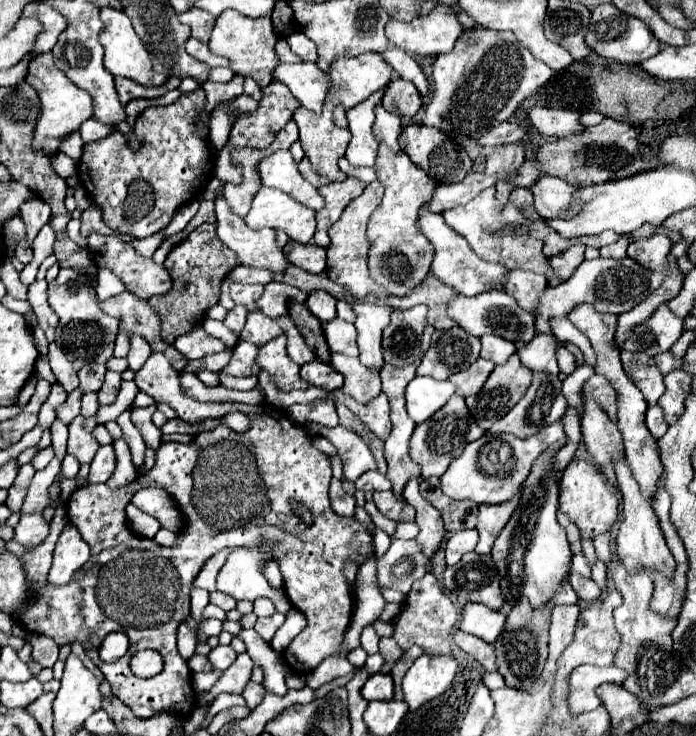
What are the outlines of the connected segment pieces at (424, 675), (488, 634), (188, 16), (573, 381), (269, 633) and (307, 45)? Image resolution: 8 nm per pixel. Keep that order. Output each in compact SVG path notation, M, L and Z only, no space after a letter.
M421 655L403 679L403 695L411 711L443 695L457 673L457 661L451 655Z
M465 603L459 629L479 635L487 643L495 643L495 639L503 631L503 623L505 615L501 611L493 611L483 603Z
M189 9L185 13L179 15L179 21L191 27L191 37L207 43L211 29L215 25L215 17L207 11L199 11L199 9Z
M581 365L577 367L565 381L563 381L563 395L569 403L569 407L573 407L579 415L579 419L583 417L583 399L581 399L581 385L593 375L593 367L589 365Z
M275 613L270 617L259 617L255 623L255 629L257 629L257 633L259 633L265 641L270 643L271 637L273 637L277 629L283 625L285 619L286 615L281 613Z
M293 31L291 35L287 35L287 43L289 43L293 53L301 55L303 61L315 61L317 59L315 43L307 35L303 35L303 31Z

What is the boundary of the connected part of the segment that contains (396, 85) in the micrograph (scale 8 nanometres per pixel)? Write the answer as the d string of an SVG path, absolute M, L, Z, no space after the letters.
M395 79L387 85L381 103L389 113L401 117L413 117L421 109L421 95L411 81Z

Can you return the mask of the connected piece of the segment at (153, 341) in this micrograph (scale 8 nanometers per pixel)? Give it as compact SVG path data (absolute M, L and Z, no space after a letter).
M123 291L121 295L109 299L109 301L97 301L101 311L107 315L113 315L121 321L119 333L131 337L131 335L141 335L153 351L161 351L165 353L167 345L163 343L161 335L159 335L159 315L155 315L155 311L149 307L147 301L137 299L135 295L131 295L129 291Z

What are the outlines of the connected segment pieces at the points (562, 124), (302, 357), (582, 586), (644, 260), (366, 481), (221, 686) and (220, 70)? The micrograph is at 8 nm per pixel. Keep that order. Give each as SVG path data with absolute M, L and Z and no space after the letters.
M533 107L529 111L529 119L533 127L547 139L563 139L569 135L581 133L585 127L579 123L579 111L567 109L547 109L547 107Z
M287 315L277 317L275 321L279 323L279 327L283 329L283 333L285 333L285 337L287 337L287 355L289 355L297 365L305 365L305 363L313 361L315 355L313 355L313 351L307 347L305 339L303 339L301 333L297 331L295 323L293 323Z
M571 573L569 581L571 581L571 585L573 585L573 589L575 589L575 593L579 595L581 601L595 601L595 599L601 597L601 591L599 591L599 587L593 579L585 579L577 573Z
M655 233L649 239L641 239L629 245L627 257L635 259L639 265L651 269L651 271L661 271L667 265L667 255L671 253L671 239L667 235Z
M367 471L355 481L355 487L359 491L385 491L385 489L391 489L391 483L379 471Z
M241 653L235 663L223 671L223 677L213 685L213 689L207 695L199 697L199 705L209 703L211 699L215 699L219 693L233 693L233 695L241 695L245 685L251 679L251 671L253 671L253 661L247 653Z
M217 67L209 71L209 81L215 81L215 83L227 83L231 81L231 77L233 77L233 71L229 67Z

